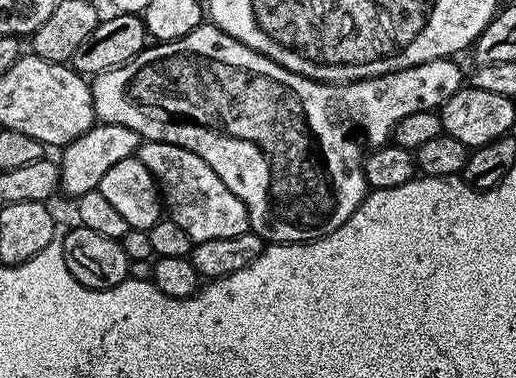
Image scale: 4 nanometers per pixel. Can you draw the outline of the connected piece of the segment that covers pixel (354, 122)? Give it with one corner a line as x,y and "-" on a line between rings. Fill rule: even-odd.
202,24
198,28
194,28
194,32
190,32
185,38
179,38
173,42
156,42
145,45
143,52
134,56
126,64
95,75
91,79
90,85
96,117
101,123
110,126
125,126
140,135
141,139
174,144
202,156
202,160
206,160
206,164
210,164
210,168
214,168
214,172
218,172
222,184
226,184
226,188
230,188
230,192
234,192
234,196
238,196
238,200
242,200
242,204
246,204
251,233
263,238
265,243
279,244
282,242
312,242
315,238
321,238
342,228
342,224
346,224
346,220
350,220
352,213
360,207
362,200
370,192
364,175
366,147
389,145
396,126
403,118
414,112
436,110
443,106
446,100
450,100
450,96
454,96
454,92
461,90
465,82
466,74
460,71
459,64
452,58
435,58
426,64
418,64
414,68
390,72
377,78
363,78
360,82
335,84
315,82
314,79
302,76
298,72
290,72
286,68
282,68
282,64
254,52
254,48
246,48
246,44
234,40
234,36
230,36
222,28

